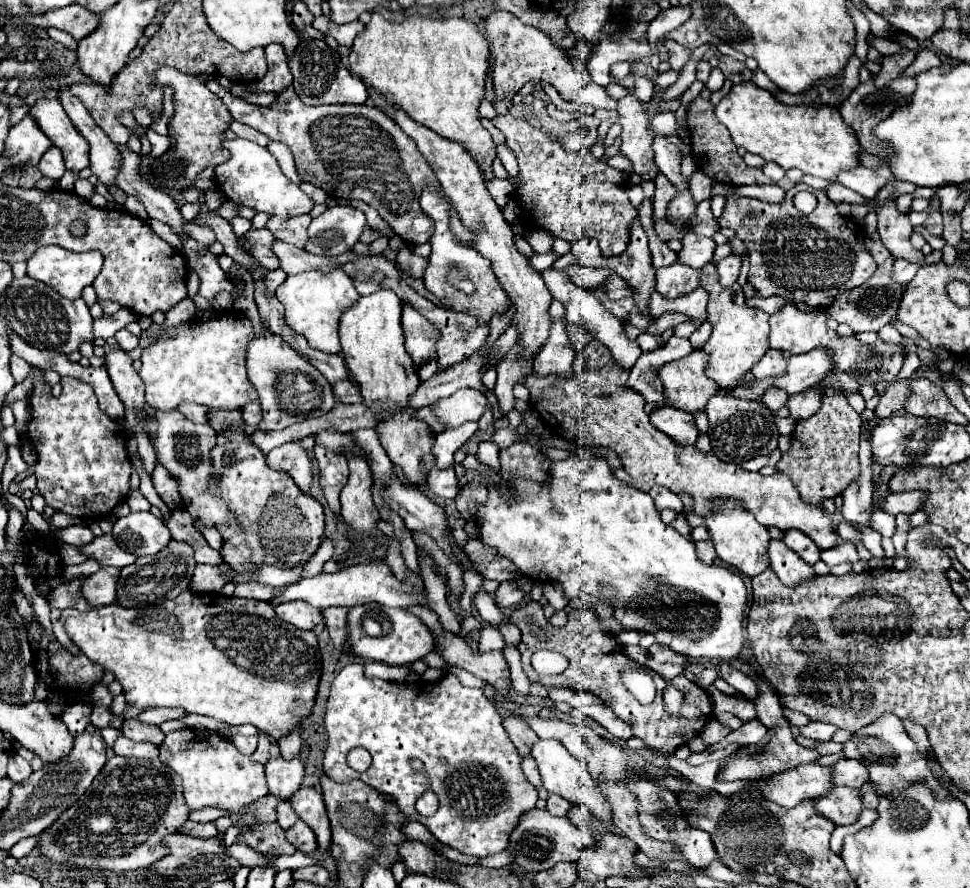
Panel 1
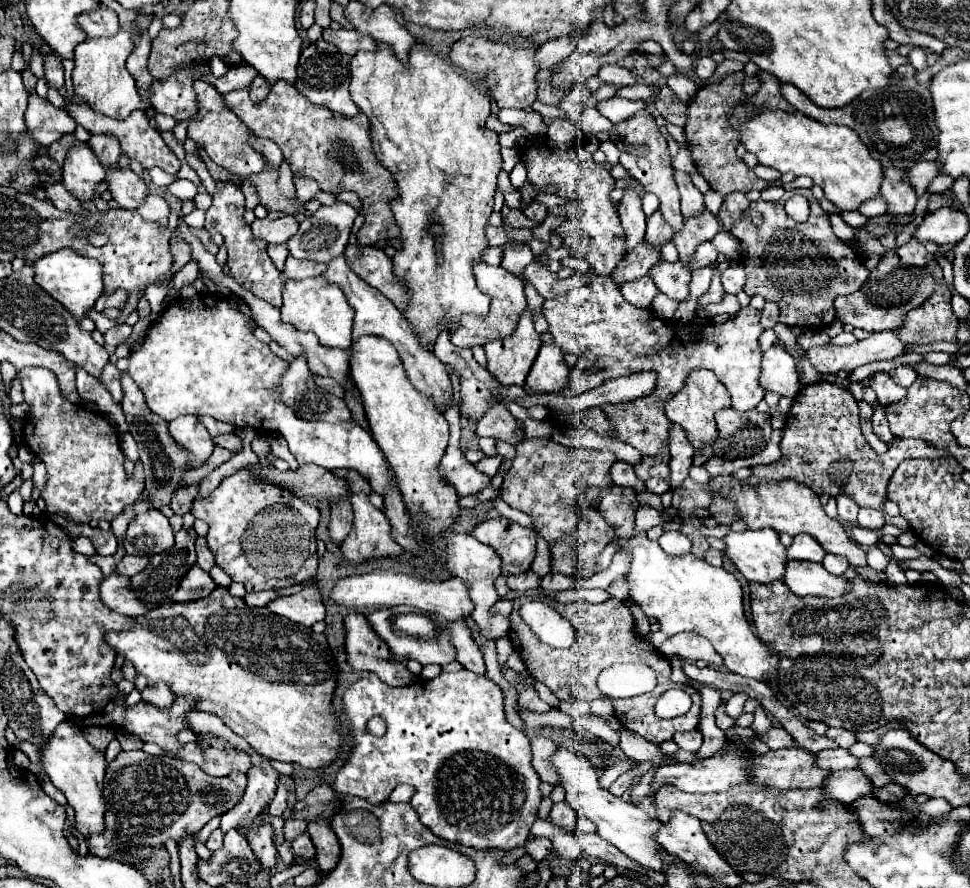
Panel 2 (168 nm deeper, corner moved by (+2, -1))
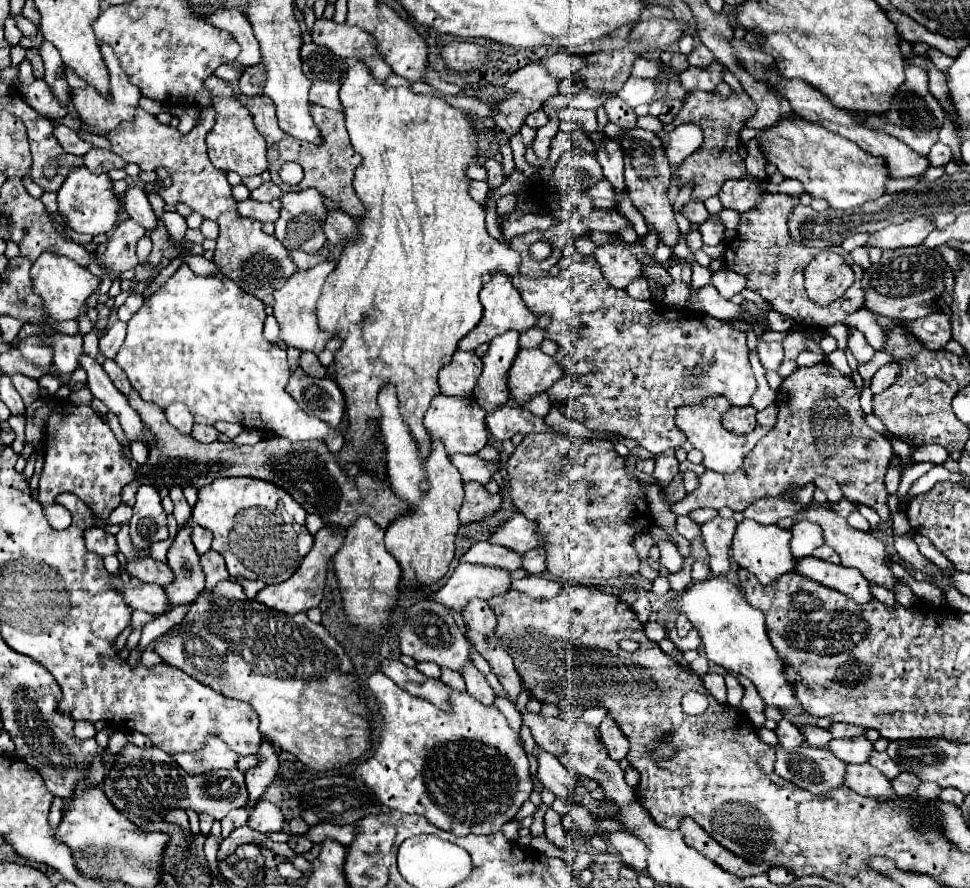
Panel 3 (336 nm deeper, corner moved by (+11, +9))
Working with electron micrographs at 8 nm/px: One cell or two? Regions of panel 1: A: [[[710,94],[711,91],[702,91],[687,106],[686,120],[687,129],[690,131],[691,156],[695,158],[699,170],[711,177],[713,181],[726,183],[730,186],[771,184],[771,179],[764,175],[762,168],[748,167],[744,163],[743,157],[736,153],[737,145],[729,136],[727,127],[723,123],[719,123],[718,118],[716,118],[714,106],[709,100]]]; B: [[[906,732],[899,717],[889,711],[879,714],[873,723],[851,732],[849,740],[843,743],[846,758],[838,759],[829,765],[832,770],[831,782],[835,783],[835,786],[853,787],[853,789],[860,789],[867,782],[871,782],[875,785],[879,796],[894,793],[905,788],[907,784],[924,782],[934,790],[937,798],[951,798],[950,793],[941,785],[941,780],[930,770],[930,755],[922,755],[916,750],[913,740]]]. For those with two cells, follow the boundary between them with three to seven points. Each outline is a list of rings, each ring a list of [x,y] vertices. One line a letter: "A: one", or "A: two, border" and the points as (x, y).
A: one
B: two, border (846, 758), (856, 758), (859, 760), (865, 767), (869, 781)

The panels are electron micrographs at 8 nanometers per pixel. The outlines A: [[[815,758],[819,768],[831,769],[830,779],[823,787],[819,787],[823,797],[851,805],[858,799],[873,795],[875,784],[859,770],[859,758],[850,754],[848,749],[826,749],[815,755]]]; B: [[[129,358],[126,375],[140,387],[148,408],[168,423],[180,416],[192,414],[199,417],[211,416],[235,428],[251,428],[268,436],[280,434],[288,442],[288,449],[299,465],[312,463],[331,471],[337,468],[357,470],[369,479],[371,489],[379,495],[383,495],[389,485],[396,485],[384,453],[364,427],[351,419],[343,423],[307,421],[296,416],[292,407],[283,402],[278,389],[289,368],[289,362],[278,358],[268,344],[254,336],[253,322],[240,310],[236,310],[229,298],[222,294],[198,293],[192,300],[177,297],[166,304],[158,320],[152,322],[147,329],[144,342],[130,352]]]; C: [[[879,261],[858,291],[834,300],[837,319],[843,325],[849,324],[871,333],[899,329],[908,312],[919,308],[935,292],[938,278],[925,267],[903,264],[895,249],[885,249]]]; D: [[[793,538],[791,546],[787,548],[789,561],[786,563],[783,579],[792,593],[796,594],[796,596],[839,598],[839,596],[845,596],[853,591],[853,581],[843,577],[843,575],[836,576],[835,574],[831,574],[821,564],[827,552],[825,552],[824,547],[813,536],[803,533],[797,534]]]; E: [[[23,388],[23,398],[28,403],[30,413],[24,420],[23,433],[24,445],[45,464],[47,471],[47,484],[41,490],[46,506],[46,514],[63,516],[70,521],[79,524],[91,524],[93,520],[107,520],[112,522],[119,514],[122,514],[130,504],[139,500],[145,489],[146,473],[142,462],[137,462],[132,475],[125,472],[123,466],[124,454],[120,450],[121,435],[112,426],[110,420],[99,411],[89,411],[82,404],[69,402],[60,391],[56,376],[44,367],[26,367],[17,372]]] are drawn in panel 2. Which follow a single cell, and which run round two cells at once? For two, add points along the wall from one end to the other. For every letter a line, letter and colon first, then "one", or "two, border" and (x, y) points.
A: two, border (858, 769), (846, 768), (831, 771)
B: one
C: one
D: two, border (789, 560), (808, 560), (820, 563)
E: one

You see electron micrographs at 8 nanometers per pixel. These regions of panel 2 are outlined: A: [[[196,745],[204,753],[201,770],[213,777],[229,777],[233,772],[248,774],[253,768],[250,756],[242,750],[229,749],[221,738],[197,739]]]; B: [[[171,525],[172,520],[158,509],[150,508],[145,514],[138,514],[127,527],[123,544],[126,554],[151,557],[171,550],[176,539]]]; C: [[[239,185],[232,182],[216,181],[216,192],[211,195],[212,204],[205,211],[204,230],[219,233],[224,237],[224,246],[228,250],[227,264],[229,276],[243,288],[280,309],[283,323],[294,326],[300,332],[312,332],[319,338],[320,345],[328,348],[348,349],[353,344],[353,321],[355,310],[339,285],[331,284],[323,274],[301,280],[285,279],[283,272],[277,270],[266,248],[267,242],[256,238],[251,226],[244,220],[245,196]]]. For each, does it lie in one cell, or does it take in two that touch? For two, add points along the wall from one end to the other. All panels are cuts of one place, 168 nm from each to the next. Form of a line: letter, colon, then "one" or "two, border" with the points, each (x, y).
A: one
B: one
C: two, border (285, 279), (282, 302), (278, 308)

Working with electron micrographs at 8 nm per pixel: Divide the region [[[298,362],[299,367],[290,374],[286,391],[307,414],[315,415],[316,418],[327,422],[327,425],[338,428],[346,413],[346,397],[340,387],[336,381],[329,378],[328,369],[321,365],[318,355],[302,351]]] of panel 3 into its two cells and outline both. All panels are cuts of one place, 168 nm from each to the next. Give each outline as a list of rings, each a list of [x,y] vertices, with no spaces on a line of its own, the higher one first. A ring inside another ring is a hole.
[[[302,351],[298,362],[300,369],[303,369],[303,372],[308,376],[319,379],[329,378],[328,369],[321,365],[318,355],[312,354],[309,351]]]
[[[297,367],[290,374],[286,391],[307,414],[315,415],[334,428],[342,423],[346,413],[346,397],[331,378],[314,378]]]

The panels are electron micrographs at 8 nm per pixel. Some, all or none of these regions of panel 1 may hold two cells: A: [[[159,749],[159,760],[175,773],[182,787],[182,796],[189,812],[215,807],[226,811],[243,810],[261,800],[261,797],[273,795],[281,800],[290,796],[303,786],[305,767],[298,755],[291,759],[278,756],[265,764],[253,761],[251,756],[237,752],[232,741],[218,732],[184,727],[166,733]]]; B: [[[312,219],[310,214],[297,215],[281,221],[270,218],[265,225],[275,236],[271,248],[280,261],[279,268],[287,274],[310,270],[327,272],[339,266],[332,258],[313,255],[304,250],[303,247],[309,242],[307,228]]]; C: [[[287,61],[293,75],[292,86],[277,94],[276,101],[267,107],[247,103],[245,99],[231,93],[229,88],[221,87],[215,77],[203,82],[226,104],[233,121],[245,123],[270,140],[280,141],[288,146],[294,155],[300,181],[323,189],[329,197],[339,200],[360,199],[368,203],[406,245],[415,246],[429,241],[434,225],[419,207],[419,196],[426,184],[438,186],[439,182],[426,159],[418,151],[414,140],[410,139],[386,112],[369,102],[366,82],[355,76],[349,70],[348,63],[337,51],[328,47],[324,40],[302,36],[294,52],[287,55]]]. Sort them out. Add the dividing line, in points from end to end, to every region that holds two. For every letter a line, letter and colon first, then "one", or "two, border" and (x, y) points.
A: two, border (265, 764), (264, 778), (266, 790), (269, 794)
B: two, border (275, 238), (280, 238), (285, 242), (302, 248)
C: two, border (292, 86), (297, 96), (303, 102), (311, 105), (369, 102)

